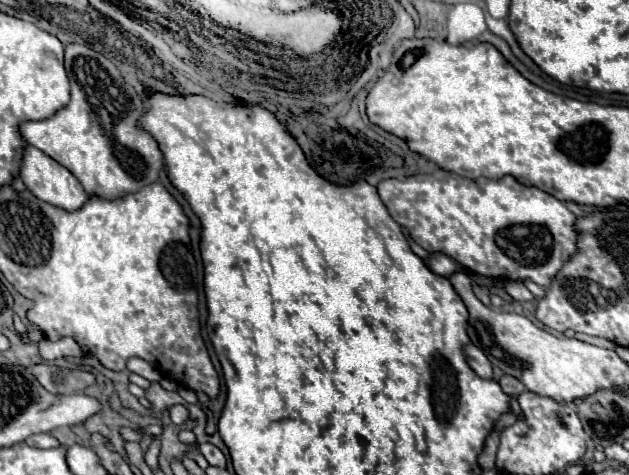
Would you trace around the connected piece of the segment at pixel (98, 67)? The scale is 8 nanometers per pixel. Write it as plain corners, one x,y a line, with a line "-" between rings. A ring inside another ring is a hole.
86,44
64,46
64,68
70,80
70,102
50,118
20,122
20,136
28,144
40,148
44,154
54,158
64,168
68,168
80,180
88,194
112,200
156,182
158,172
164,166
164,156
152,134
138,128
138,122
146,112
144,98
134,90
132,84
124,80
122,72
116,68
116,64
112,64
110,58
106,58
102,52
96,52

